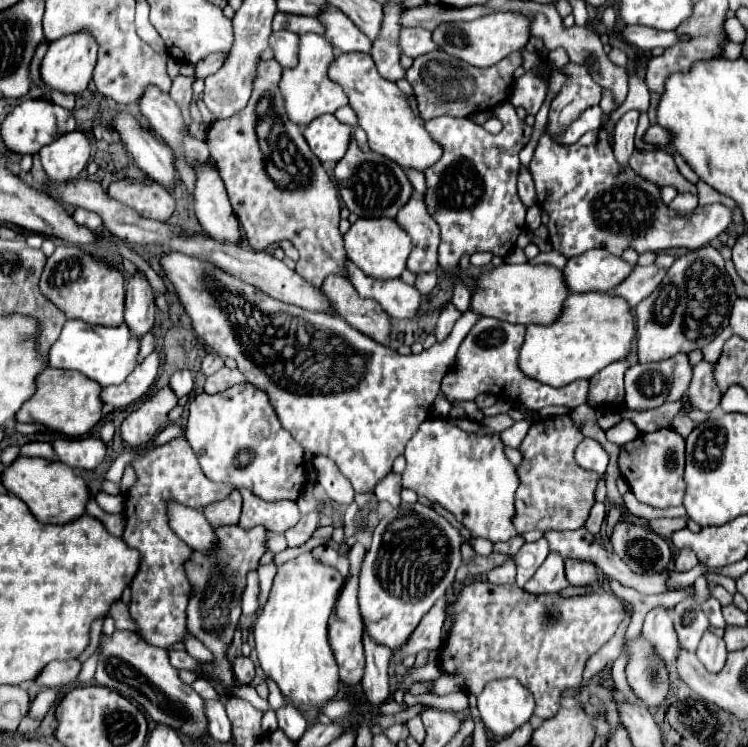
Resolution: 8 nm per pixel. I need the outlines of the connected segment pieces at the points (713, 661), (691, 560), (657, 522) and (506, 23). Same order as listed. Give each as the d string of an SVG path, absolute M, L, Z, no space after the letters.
M708 629L708 631L702 635L702 639L700 639L700 645L698 645L698 649L696 649L696 655L698 655L698 659L702 661L702 665L704 665L708 671L718 673L718 671L724 667L724 663L726 663L726 655L728 655L726 643L724 643L722 637L714 635L714 633Z
M684 547L684 549L680 549L680 553L678 553L676 561L674 561L674 569L676 569L676 571L688 571L688 569L692 569L696 563L698 563L696 553L694 553L690 547Z
M678 517L678 519L652 519L650 521L650 527L658 533L658 535L664 535L664 539L668 539L674 531L680 531L688 525L688 519L686 517Z
M490 13L484 17L478 17L474 21L456 21L456 23L444 23L434 31L434 41L442 51L448 51L448 55L464 59L466 63L472 63L474 67L490 67L496 65L500 59L508 57L512 51L524 49L524 45L530 39L530 27L532 19L520 13Z

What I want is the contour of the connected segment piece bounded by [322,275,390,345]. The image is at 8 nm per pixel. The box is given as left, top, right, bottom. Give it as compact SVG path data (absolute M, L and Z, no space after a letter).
M328 275L322 283L322 291L352 327L370 335L378 343L388 343L390 321L386 311L374 299L362 299L344 275Z

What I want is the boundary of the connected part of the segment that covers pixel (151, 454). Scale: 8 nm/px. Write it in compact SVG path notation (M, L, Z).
M184 435L172 439L166 445L156 445L152 449L148 449L144 455L140 455L140 457L136 457L132 461L132 467L136 471L136 483L130 487L130 491L124 497L126 525L124 525L122 539L130 547L134 547L134 549L138 549L142 553L142 565L140 565L140 571L136 573L132 585L130 585L132 599L130 599L128 609L130 609L132 619L140 627L140 637L144 641L148 641L154 647L170 649L170 645L182 643L188 637L188 629L186 629L186 605L188 605L188 599L190 599L192 585L190 585L190 581L186 577L184 565L192 557L194 551L170 529L170 525L168 525L168 509L166 507L168 507L170 501L176 501L176 503L192 507L192 509L204 509L206 505L210 505L214 501L226 499L234 491L234 487L230 483L210 481L202 473L202 469L198 465L198 459L196 459L196 455L194 455L194 451L188 445L188 441L186 441Z

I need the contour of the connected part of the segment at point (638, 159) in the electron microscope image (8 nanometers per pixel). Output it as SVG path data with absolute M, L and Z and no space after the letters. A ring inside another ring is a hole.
M634 149L628 163L638 175L644 175L644 179L652 179L660 187L674 185L680 193L696 193L696 187L682 177L682 173L676 169L674 157L666 151Z

